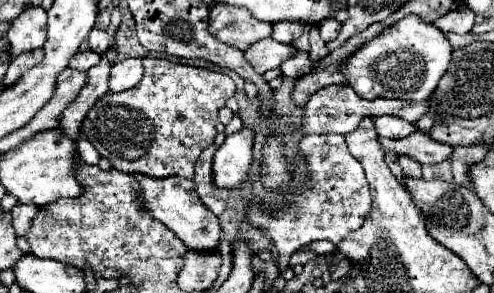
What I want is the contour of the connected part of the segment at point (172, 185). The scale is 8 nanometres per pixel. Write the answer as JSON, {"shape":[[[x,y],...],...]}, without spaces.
{"shape":[[[133,175],[141,189],[143,189],[143,199],[145,199],[145,207],[147,211],[161,221],[163,225],[167,225],[191,251],[199,251],[199,253],[213,253],[219,249],[219,235],[221,235],[221,227],[217,217],[201,203],[201,199],[197,199],[193,181],[189,179],[181,179],[181,177],[169,177],[169,179],[153,179],[147,175]]]}

